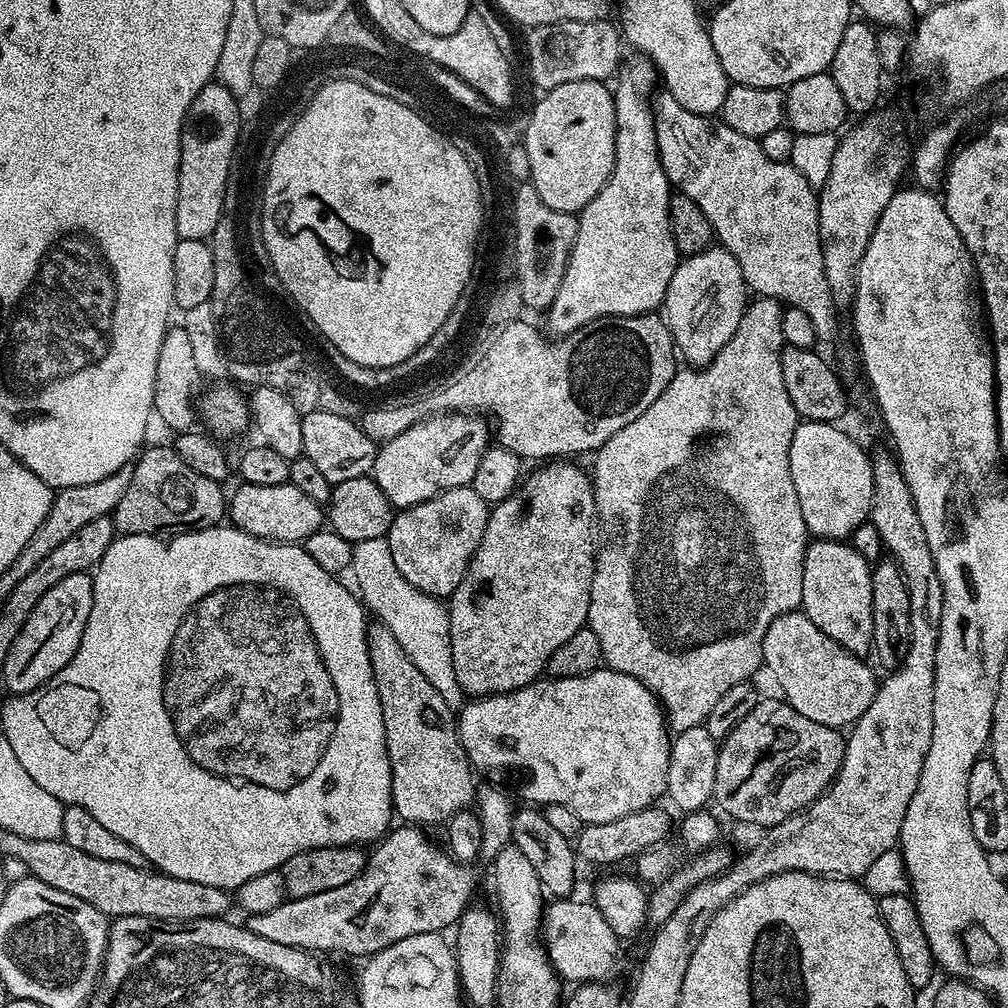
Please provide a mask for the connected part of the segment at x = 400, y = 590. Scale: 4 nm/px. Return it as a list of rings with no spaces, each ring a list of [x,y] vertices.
[[[370,538],[366,542],[353,544],[352,550],[350,572],[356,575],[355,587],[365,609],[379,623],[386,625],[394,638],[398,638],[402,650],[406,650],[410,657],[410,662],[414,662],[414,666],[418,666],[419,672],[429,680],[430,686],[434,686],[434,690],[442,694],[446,706],[453,710],[463,708],[466,697],[454,674],[447,607],[437,597],[410,586],[410,582],[402,578],[398,566],[394,566],[394,557],[390,554],[387,539]]]

